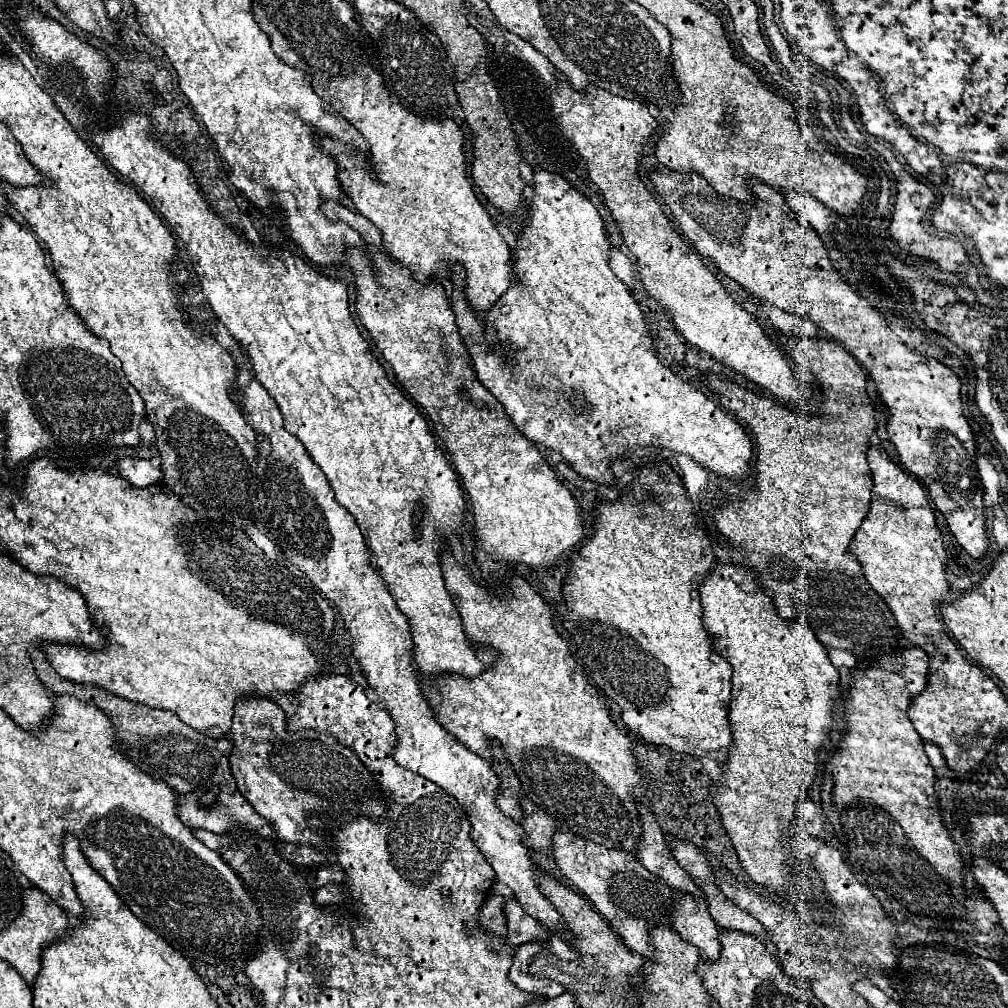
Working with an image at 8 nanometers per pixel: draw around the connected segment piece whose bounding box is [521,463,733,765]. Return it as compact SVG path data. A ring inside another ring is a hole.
M663 463L647 465L647 467L639 469L639 473L635 475L633 481L635 481L633 487L619 497L619 505L603 503L599 507L599 513L597 513L597 519L595 519L595 533L585 545L581 545L571 555L571 569L569 569L569 575L567 575L567 579L565 579L565 583L561 587L561 591L555 591L553 575L549 575L549 573L531 571L529 567L525 567L525 573L521 573L521 575L523 575L523 579L529 581L529 585L535 589L535 593L539 597L543 597L543 601L551 607L553 619L555 619L555 629L567 641L569 649L575 649L575 657L583 661L587 677L607 697L611 697L615 703L619 703L619 707L623 709L623 721L629 725L629 729L639 733L647 743L663 745L663 747L675 749L677 753L695 753L695 755L701 755L701 757L709 757L719 765L725 765L727 763L727 751L731 749L731 743L733 743L733 729L731 729L729 717L727 717L729 701L731 701L733 667L725 657L721 657L715 651L713 639L709 637L707 629L703 627L703 609L701 609L701 599L699 599L699 587L705 581L707 573L711 573L713 567L715 567L715 549L713 549L715 545L713 545L713 539L709 539L709 535L699 527L693 503L685 495L687 491L685 491L679 475L671 473L669 465L663 465Z

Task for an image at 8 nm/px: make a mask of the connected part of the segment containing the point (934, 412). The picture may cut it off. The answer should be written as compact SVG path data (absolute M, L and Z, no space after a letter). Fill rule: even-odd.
M653 171L651 175L649 175L650 183L655 185L655 191L661 195L661 199L665 201L665 205L673 211L673 217L675 217L675 221L681 225L679 227L679 231L683 231L685 235L687 235L687 239L689 239L689 235L695 235L693 237L693 247L699 247L699 251L703 251L703 255L705 255L705 259L707 259L707 263L709 263L709 267L713 267L713 269L720 269L727 275L727 285L729 285L729 277L731 279L735 279L749 295L753 295L753 297L757 297L759 301L763 301L763 303L771 303L773 307L779 307L779 309L783 309L785 313L791 313L791 315L803 315L803 317L809 317L827 337L831 337L831 339L835 339L841 347L845 347L845 351L849 351L859 363L861 363L861 367L869 373L869 377L877 383L877 393L879 393L879 397L883 399L883 403L889 407L889 411L891 411L891 419L889 419L889 423L887 423L887 431L889 431L889 435L891 435L891 439L893 439L893 443L895 443L895 447L899 449L899 457L901 457L901 463L905 465L905 469L907 471L911 471L921 483L925 483L925 487L927 487L927 493L931 493L931 499L933 499L933 503L937 505L937 509L943 513L943 517L945 517L945 521L947 521L947 525L949 525L949 531L955 535L955 539L959 541L959 545L973 557L973 559L983 559L985 557L985 553L987 553L987 545L989 545L989 539L987 539L987 529L985 529L985 505L983 505L983 483L981 483L981 477L979 477L979 471L977 471L977 439L975 439L975 431L973 431L973 427L971 427L971 423L969 423L969 419L963 415L963 403L961 403L961 379L957 377L957 373L953 373L949 367L945 367L941 361L937 361L935 357L927 357L927 355L921 355L921 353L917 353L917 351L913 351L913 349L909 349L891 329L889 329L889 325L885 325L885 319L881 317L881 313L877 311L877 309L873 309L865 299L861 299L859 297L859 293L847 283L847 281L843 281L841 279L841 273L837 271L837 269L825 269L825 267L817 267L817 265L799 265L799 251L801 253L807 253L807 257L809 257L809 253L815 253L815 251L821 251L823 253L823 241L819 239L819 241L815 241L813 243L813 247L811 247L811 233L813 235L817 235L817 231L813 231L813 227L811 227L811 223L809 221L805 221L805 219L801 219L789 205L787 205L787 201L785 201L785 197L777 191L777 189L773 189L773 187L769 187L769 185L765 184L759 179L751 179L749 183L751 183L751 191L757 195L757 203L755 203L755 207L751 207L751 205L745 205L745 203L739 203L739 201L735 201L735 199L727 199L725 195L719 195L717 191L713 191L713 189L707 189L707 181L703 181L701 179L701 175L687 175L687 173L661 173L659 171ZM793 227L803 227L803 235L799 235L799 243L795 243L795 247L793 247ZM791 247L793 247L793 251L795 251L795 259L791 259L791 263L795 263L795 275L783 275L783 279L767 279L767 257L769 255L783 255L783 257L791 257L793 255L793 251L791 251Z

